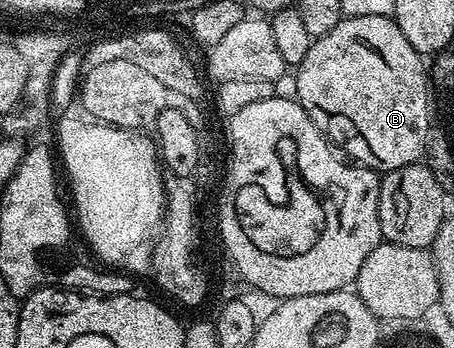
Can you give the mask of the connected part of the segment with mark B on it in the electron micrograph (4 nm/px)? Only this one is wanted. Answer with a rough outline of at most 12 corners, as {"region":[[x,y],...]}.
{"region":[[391,16],[343,17],[298,104],[355,164],[423,158],[432,84]]}

